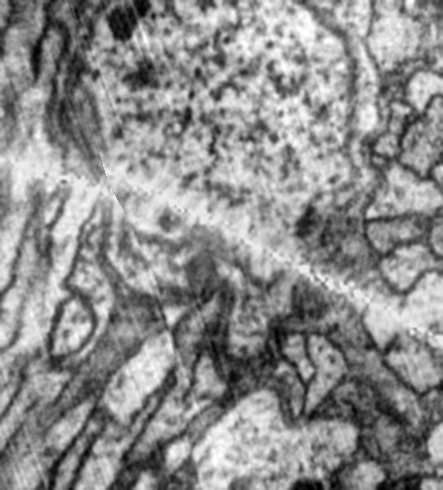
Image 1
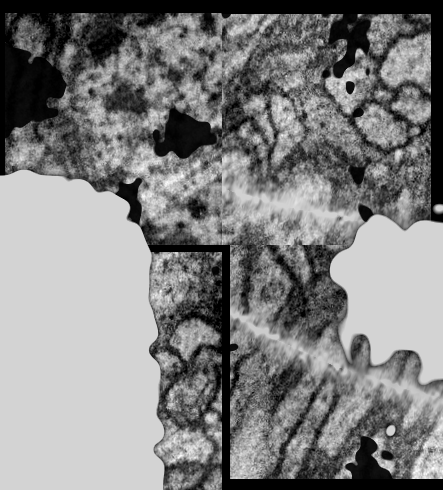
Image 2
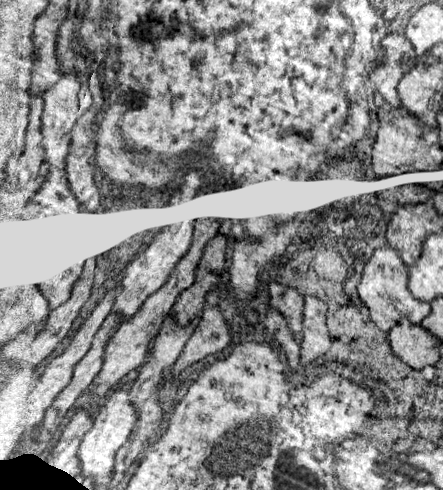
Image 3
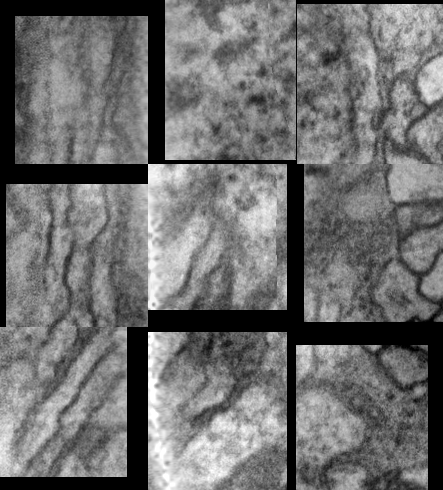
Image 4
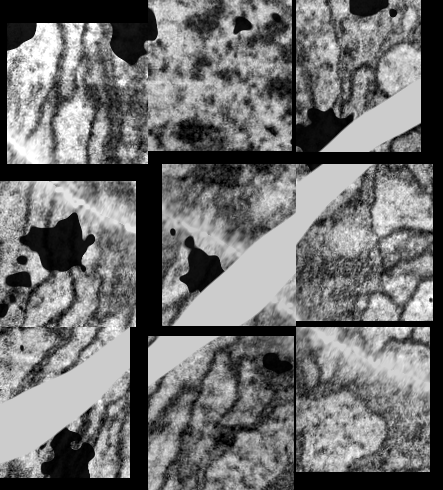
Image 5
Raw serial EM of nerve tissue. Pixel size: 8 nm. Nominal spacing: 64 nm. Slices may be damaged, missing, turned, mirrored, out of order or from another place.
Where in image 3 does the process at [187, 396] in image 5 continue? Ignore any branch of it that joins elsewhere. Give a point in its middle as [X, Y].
[111, 428]

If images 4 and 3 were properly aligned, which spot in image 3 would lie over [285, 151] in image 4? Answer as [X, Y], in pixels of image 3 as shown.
[260, 82]

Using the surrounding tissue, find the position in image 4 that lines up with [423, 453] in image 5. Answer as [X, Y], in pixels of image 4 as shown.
[408, 453]

